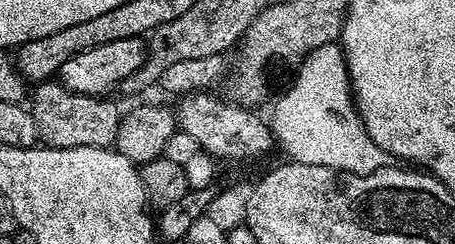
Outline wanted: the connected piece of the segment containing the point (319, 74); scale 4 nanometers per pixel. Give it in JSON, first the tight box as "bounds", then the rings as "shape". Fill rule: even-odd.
{"bounds":[269,44,388,173],"shape":[[[338,44],[322,45],[310,50],[302,58],[303,66],[295,77],[288,93],[283,93],[275,101],[275,110],[269,116],[269,124],[274,140],[283,144],[290,160],[309,163],[313,167],[333,167],[337,171],[350,173],[372,173],[388,164],[388,154],[383,152],[365,131],[365,123],[355,110],[355,99],[351,92],[351,76],[347,70],[347,60]]]}

